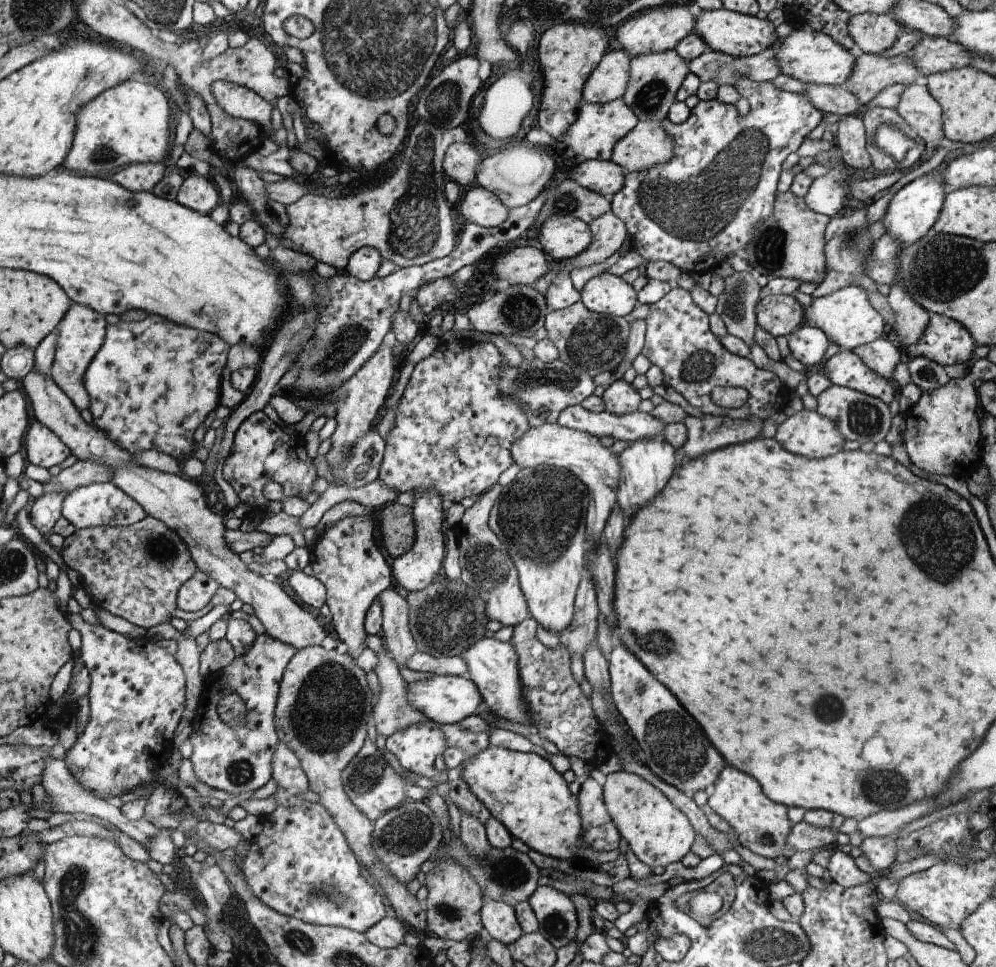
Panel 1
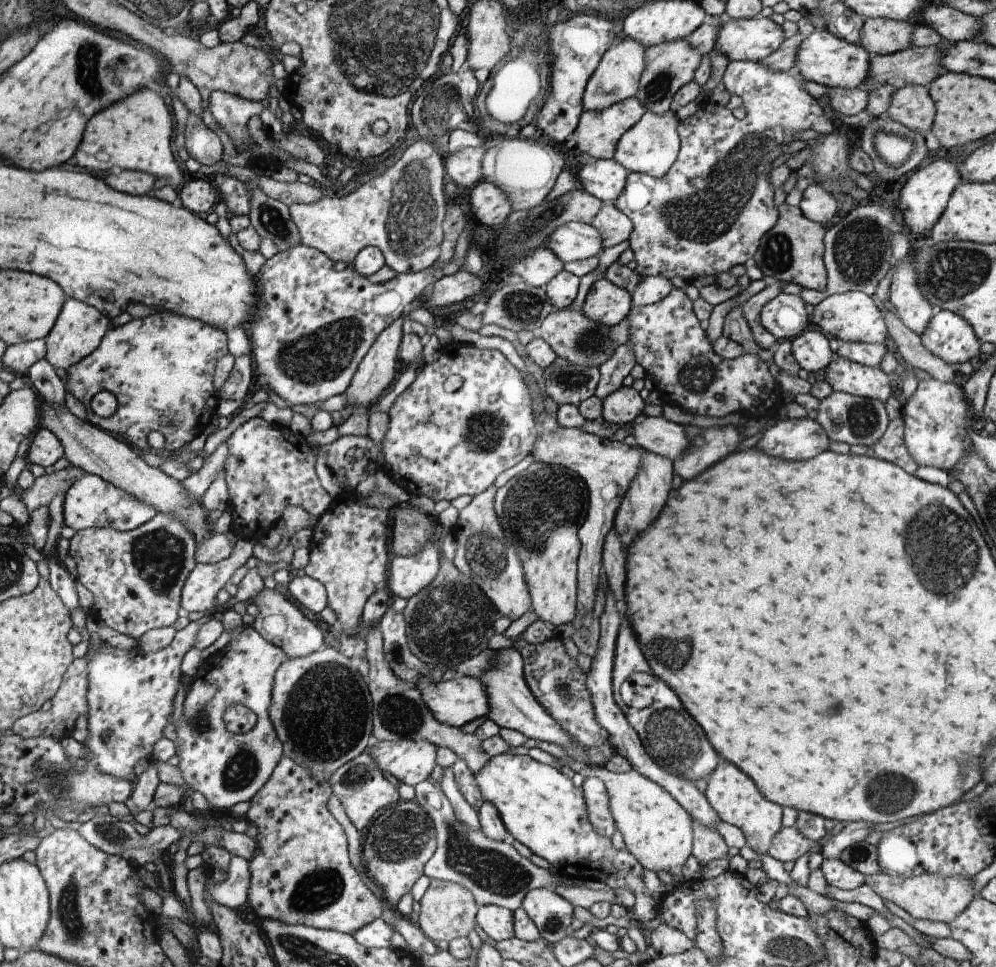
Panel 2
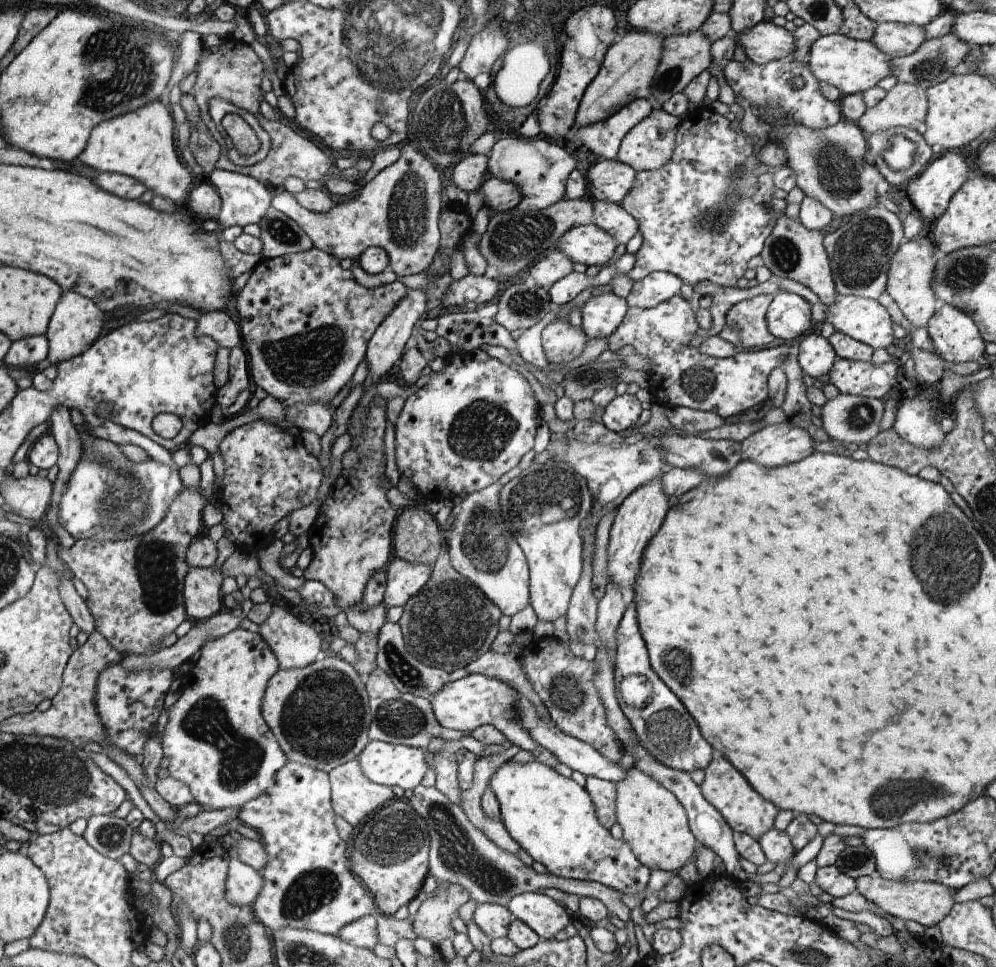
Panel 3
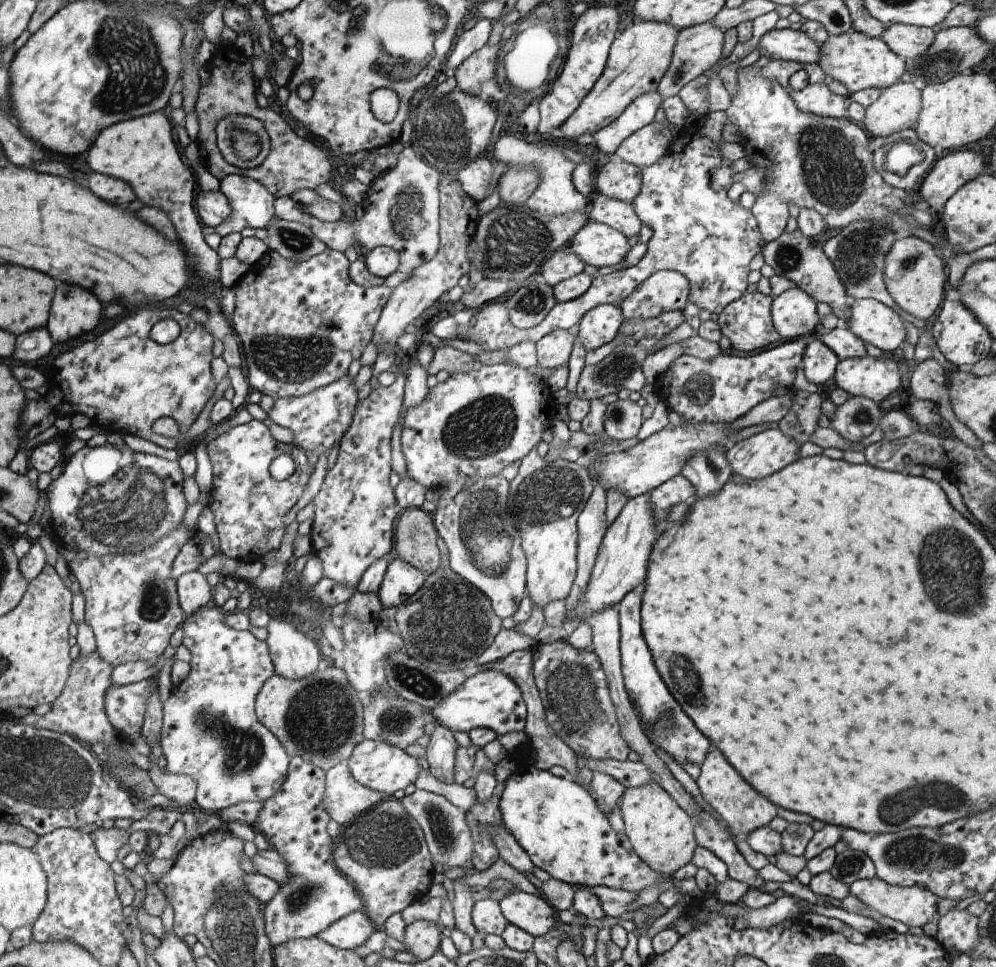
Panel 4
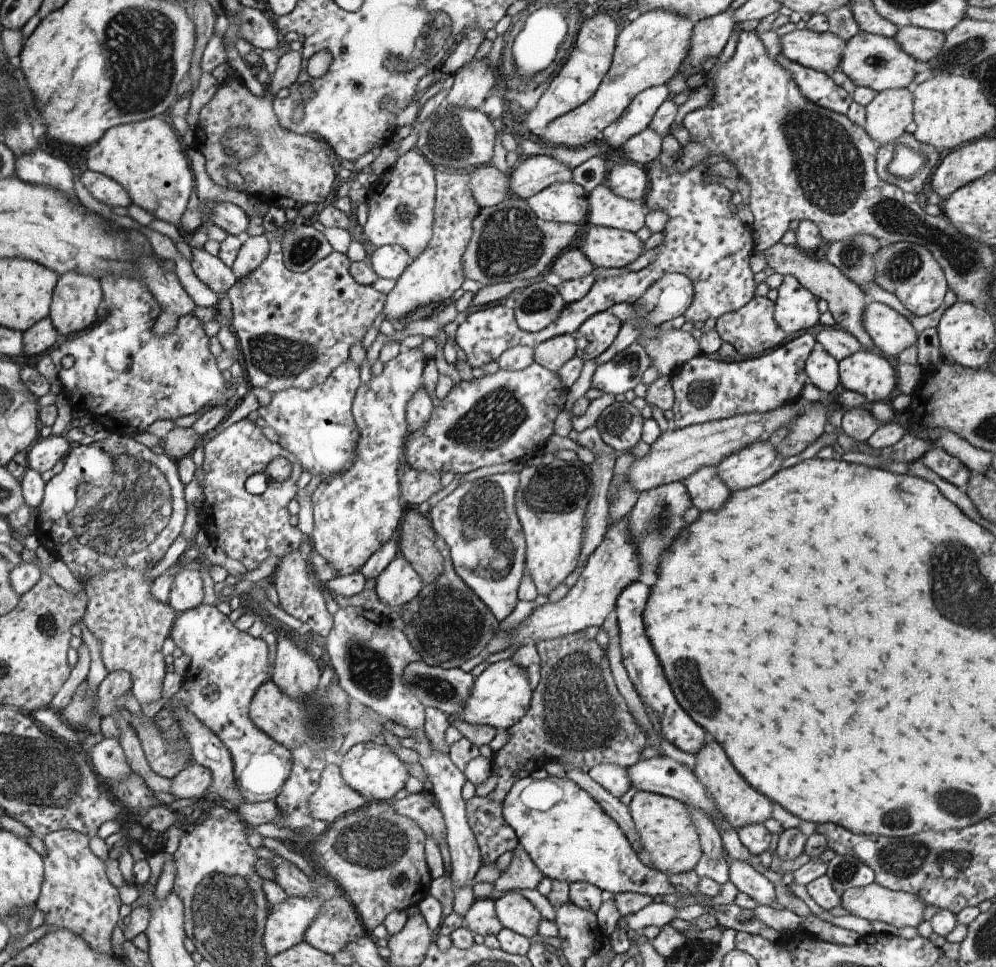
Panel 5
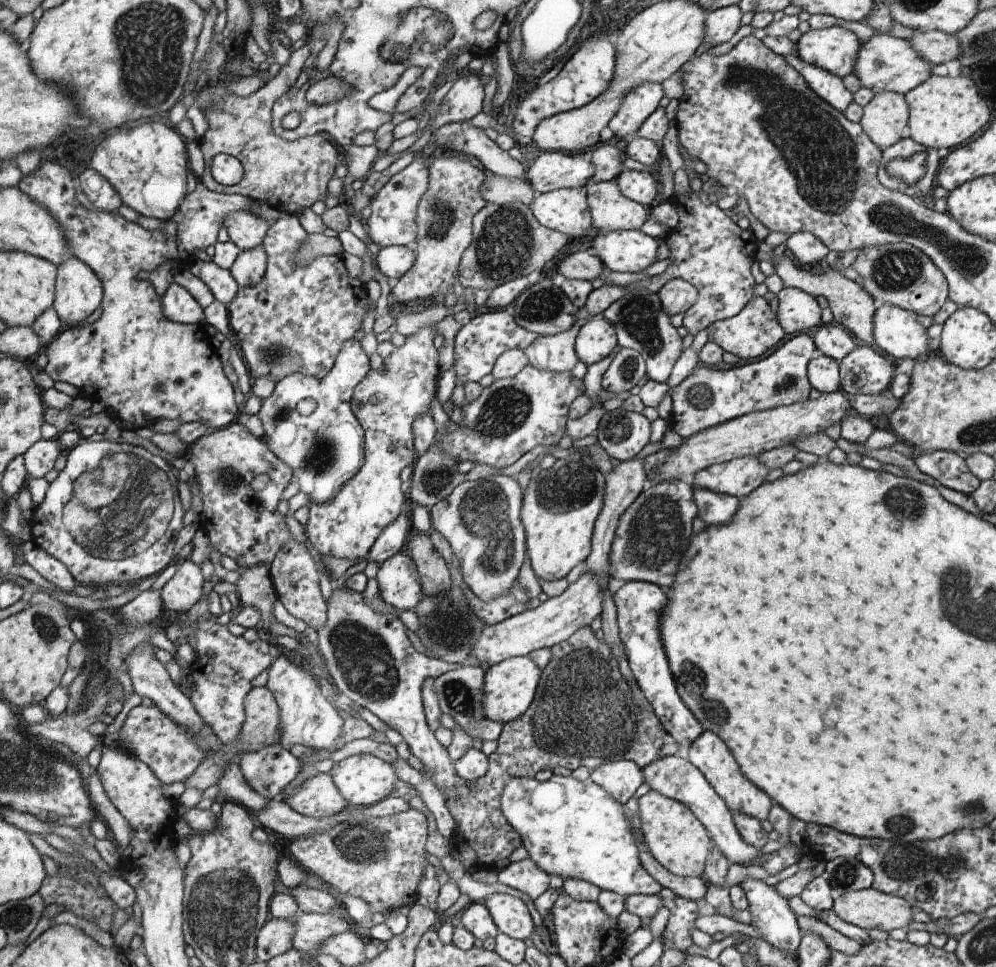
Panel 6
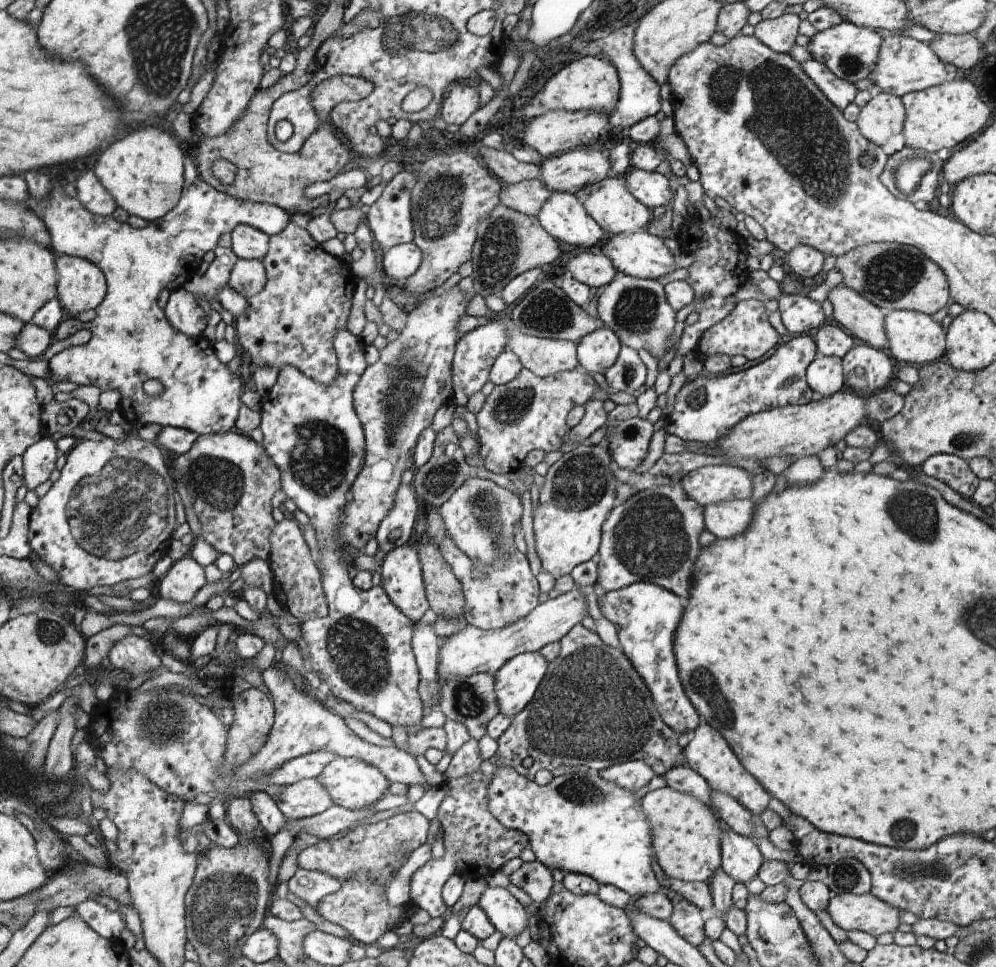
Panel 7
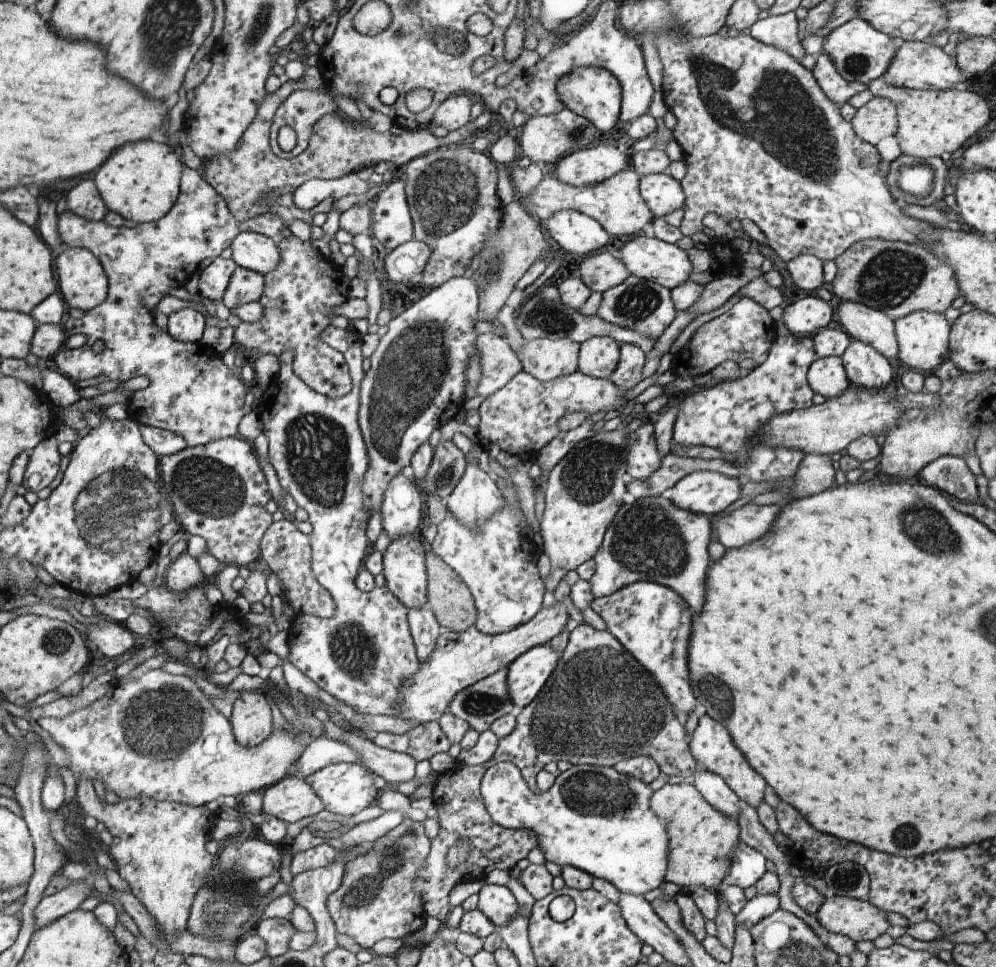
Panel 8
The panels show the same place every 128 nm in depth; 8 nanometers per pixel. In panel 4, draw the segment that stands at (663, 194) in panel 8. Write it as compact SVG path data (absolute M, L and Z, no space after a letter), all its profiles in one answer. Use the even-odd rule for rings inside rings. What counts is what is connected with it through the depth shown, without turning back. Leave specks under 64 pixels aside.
M613 158L595 176L595 192L611 199L632 204L641 188L641 169L625 160Z

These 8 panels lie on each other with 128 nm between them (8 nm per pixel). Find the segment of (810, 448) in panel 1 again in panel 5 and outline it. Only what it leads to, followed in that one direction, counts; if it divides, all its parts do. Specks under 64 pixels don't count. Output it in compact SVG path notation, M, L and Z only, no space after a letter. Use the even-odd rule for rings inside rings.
M775 440L758 441L726 457L724 461L718 464L717 469L720 478L728 485L730 492L732 492L768 481L769 478L772 478L774 474L782 469L784 459L783 454L779 453L775 445Z

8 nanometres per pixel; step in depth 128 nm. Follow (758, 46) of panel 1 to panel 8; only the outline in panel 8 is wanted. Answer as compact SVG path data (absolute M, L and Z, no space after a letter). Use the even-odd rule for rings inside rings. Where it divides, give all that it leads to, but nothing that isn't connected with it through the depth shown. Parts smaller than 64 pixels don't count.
M857 17L850 22L836 28L824 39L823 53L829 56L838 74L846 82L858 82L864 85L872 80L881 78L888 70L890 62L893 61L895 51L898 48L898 41L875 30L868 22Z

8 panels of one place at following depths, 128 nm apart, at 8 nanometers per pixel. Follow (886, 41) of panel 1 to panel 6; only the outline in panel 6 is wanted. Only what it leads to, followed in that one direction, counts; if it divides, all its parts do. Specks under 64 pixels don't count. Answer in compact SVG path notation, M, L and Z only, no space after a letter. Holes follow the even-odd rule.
M939 30L914 31L908 41L931 65L954 60L961 53L958 39L950 33Z

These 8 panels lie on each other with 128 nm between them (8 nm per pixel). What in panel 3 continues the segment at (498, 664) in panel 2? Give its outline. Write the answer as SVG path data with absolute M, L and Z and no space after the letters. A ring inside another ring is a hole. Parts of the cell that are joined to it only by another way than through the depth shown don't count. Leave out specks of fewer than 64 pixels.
M521 696L521 700L519 701L519 709L521 710L521 719L525 724L525 728L529 731L533 740L536 741L538 745L543 746L553 753L560 763L565 764L573 771L584 774L584 776L597 777L605 779L606 781L614 781L615 783L626 776L628 770L623 769L618 764L614 764L614 762L610 762L610 760L606 760L606 758L590 746L590 744L586 744L586 742L582 742L579 739L576 740L576 738L564 734L560 728L554 726L551 720L542 720L542 718L538 716L536 706L532 706L524 696Z

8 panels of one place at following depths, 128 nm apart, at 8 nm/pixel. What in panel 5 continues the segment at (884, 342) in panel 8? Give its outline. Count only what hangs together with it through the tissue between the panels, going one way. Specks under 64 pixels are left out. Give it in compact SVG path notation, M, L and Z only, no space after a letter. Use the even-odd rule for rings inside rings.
M778 241L774 246L764 252L767 264L775 273L783 277L793 276L806 290L809 290L817 299L823 298L828 303L828 310L835 318L835 324L847 330L858 339L862 348L872 351L875 347L874 341L868 336L862 324L862 313L866 304L864 303L864 290L854 281L851 281L836 265L826 259L818 259L811 253L803 251L800 247L786 245Z

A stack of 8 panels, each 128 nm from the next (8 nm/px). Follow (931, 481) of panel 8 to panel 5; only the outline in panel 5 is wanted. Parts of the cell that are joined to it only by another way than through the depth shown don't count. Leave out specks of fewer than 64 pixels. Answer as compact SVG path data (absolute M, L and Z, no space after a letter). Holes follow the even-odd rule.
M936 445L920 459L940 478L955 484L957 487L965 488L971 475L970 470L959 458L948 454L942 447Z

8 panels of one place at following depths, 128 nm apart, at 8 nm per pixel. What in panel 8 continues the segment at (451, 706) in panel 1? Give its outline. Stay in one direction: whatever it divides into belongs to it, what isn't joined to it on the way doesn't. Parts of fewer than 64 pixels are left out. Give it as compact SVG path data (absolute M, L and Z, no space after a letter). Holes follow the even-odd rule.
M549 643L534 646L507 670L506 686L512 704L525 708L541 694L545 684L561 660L561 655Z

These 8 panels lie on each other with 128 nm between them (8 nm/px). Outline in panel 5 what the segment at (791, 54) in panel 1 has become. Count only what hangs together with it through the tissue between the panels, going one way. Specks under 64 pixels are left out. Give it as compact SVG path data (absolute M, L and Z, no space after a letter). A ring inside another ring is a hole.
M860 30L845 42L837 70L846 74L857 87L868 87L879 93L886 89L910 86L910 82L922 67L906 54L892 37L873 35Z

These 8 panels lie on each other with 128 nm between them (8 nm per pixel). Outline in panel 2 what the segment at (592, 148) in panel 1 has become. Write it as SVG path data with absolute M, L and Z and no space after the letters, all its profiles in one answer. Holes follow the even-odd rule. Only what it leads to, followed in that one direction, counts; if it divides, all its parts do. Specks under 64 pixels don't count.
M634 97L617 102L616 105L609 106L608 109L585 111L580 124L573 132L574 139L572 139L571 146L597 159L613 159L620 138L645 116L645 112L645 107Z

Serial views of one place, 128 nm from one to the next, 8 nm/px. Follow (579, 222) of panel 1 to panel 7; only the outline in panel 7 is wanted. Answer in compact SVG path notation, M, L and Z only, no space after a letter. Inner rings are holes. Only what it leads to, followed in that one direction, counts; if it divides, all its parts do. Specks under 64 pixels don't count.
M648 231L612 236L602 253L612 260L617 272L640 279L657 280L675 272L675 257L662 238Z

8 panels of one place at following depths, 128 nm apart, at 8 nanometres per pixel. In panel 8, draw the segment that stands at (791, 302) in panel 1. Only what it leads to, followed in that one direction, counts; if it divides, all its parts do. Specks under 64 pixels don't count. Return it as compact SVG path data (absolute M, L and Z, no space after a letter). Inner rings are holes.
M806 296L784 308L784 325L792 334L814 334L836 324L835 303Z

